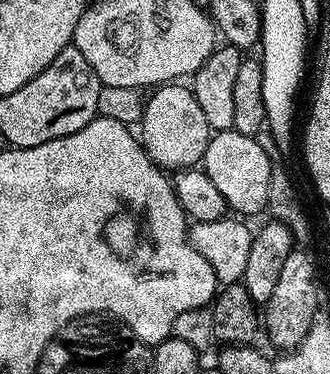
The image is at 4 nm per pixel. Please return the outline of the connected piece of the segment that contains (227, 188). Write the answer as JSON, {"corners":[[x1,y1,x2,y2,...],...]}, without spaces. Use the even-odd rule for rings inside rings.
{"corners":[[231,129,213,133,209,137,202,168,218,187,218,192,222,192,222,200,226,200,229,211,248,216,244,214,256,214,267,207,273,165,273,159,266,156,253,135,239,134,237,130]]}

